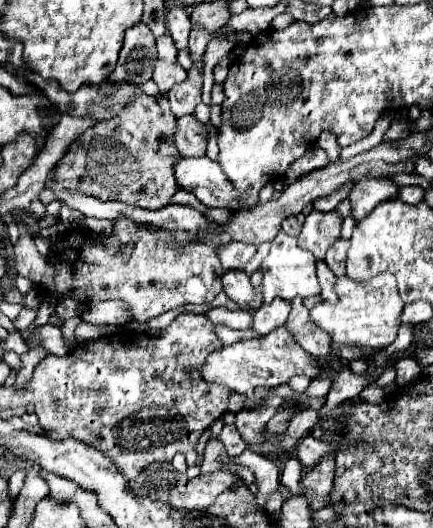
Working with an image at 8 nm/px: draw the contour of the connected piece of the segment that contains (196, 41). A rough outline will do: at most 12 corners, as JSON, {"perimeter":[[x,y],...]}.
{"perimeter":[[191,31],[189,51],[191,61],[203,57],[207,43],[215,33]]}

